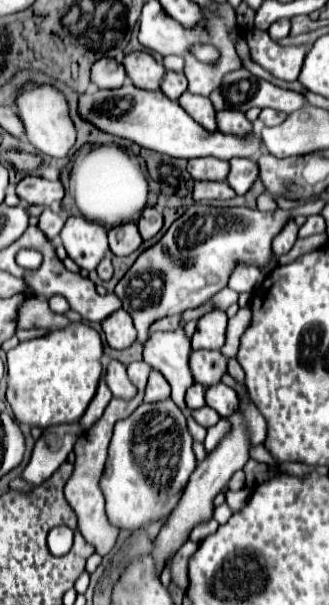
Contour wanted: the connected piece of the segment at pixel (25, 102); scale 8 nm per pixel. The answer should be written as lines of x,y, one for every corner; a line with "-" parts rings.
26,87
20,93
16,103
18,103
16,113
20,115
20,119
24,123
28,141
44,155
50,155
50,157
56,157
56,159
68,157
68,153
70,153
70,149
74,147
74,141
76,141
76,129
70,121
68,105
66,105
62,93
52,89
52,87

